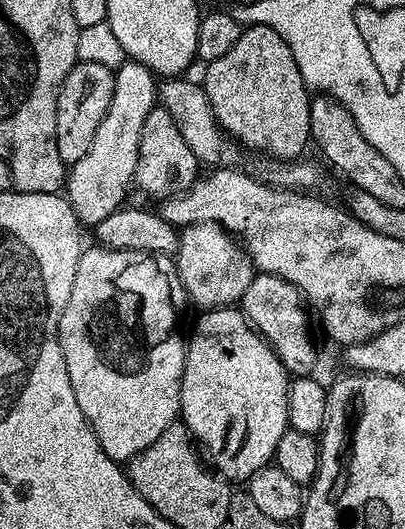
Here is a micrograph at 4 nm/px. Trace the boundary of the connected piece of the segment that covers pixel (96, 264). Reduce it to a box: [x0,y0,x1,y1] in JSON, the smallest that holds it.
[59,244,189,463]

